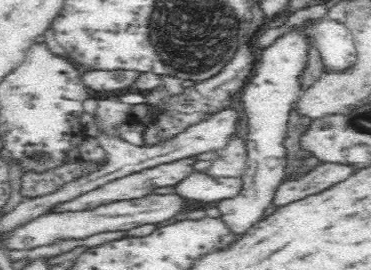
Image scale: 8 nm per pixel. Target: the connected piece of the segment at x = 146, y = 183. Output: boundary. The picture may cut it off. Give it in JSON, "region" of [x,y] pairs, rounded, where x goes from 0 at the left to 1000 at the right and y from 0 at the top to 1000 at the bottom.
{"region":[[[523,578],[493,585],[453,607],[434,607],[377,637],[364,637],[337,656],[307,663],[248,700],[245,707],[221,715],[213,730],[178,744],[175,752],[151,759],[146,770],[159,785],[202,781],[210,774],[240,774],[280,752],[356,741],[372,730],[385,730],[402,715],[447,704],[469,689],[482,667],[509,648],[520,622]]]}

